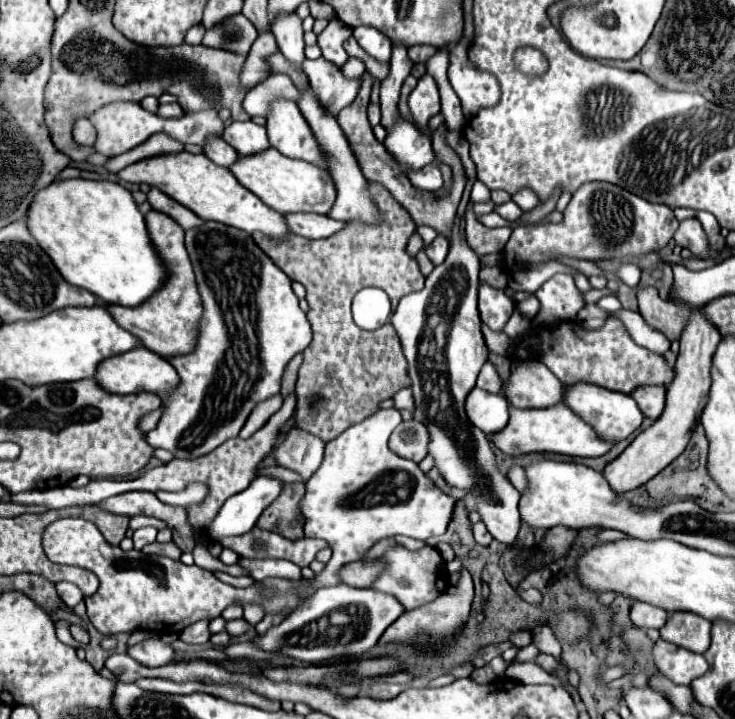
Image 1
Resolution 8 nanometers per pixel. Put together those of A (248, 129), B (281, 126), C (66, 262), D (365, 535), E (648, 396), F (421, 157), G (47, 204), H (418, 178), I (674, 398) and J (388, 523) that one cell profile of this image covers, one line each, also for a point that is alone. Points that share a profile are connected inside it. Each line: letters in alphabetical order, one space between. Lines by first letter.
A
B
C G
D J
E
F
H
I

